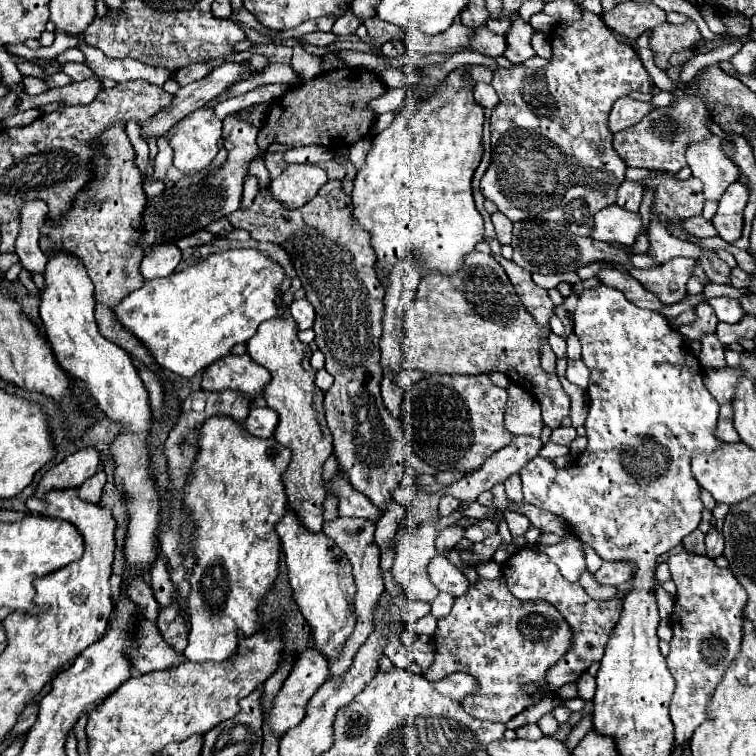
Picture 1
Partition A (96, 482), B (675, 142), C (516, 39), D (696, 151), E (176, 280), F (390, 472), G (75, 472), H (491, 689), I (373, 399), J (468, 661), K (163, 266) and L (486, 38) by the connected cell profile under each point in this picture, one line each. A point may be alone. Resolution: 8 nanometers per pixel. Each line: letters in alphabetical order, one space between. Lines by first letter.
A
B
C
D
E
F I
G
H J
K
L

